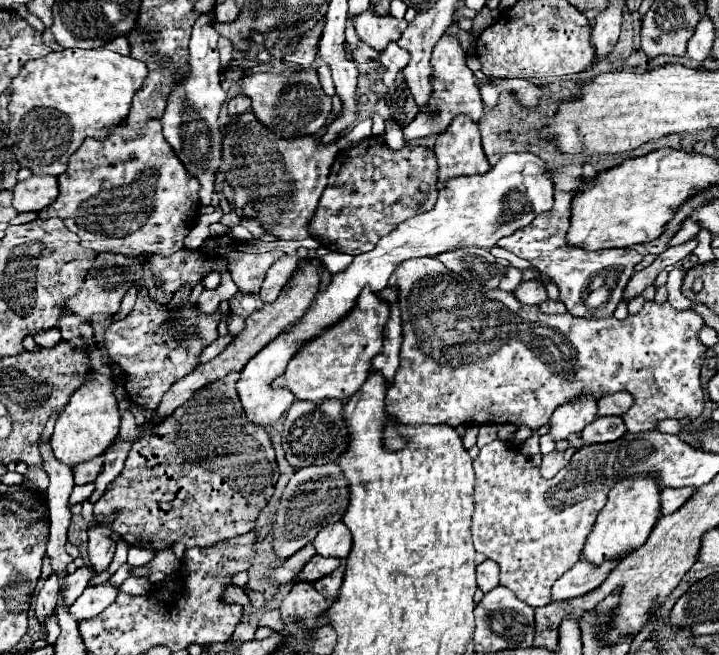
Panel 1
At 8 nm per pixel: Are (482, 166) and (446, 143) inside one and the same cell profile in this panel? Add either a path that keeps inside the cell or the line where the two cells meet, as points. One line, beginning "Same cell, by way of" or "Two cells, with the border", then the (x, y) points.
Same cell, by way of (462, 145)

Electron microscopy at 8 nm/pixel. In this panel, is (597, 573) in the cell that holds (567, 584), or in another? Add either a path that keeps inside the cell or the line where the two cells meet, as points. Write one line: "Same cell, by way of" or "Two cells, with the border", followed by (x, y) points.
Same cell, by way of (575, 590), (594, 581)

